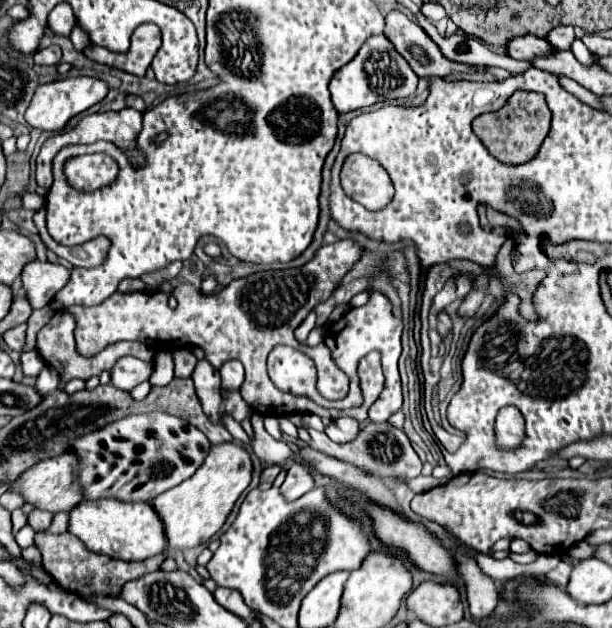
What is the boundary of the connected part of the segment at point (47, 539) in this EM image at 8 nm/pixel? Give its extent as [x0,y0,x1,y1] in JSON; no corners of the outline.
[35,531,167,599]

